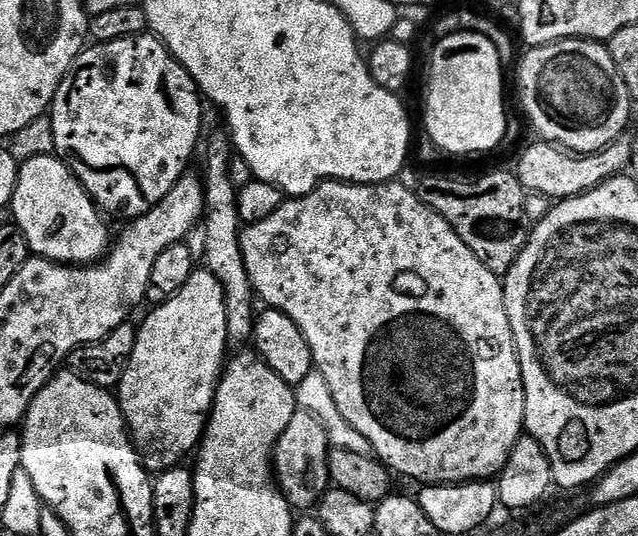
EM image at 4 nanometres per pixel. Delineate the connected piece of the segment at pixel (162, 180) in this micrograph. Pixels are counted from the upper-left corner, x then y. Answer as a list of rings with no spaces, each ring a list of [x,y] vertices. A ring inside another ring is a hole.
[[[140,35],[129,39],[117,39],[113,43],[104,45],[92,44],[84,48],[83,52],[75,58],[69,72],[64,75],[63,82],[59,84],[59,90],[55,93],[55,98],[51,100],[49,116],[53,123],[53,139],[55,140],[55,153],[60,161],[65,162],[70,167],[75,178],[85,187],[85,191],[91,200],[99,206],[104,214],[112,213],[115,217],[127,217],[134,219],[143,217],[165,195],[169,195],[171,188],[177,184],[179,178],[183,176],[188,168],[187,160],[195,153],[195,144],[199,141],[199,132],[203,129],[203,105],[201,94],[195,85],[195,80],[185,71],[181,62],[176,61],[171,56],[166,45],[154,35]]]

